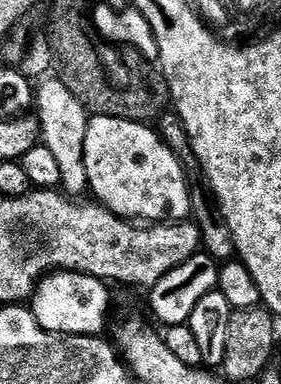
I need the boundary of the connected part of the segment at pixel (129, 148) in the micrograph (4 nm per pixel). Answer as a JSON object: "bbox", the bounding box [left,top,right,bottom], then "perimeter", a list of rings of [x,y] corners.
{"bbox":[83,117,192,222],"perimeter":[[[120,117],[91,119],[83,146],[89,191],[121,219],[144,222],[182,222],[192,206],[186,174],[175,154],[142,122]]]}

